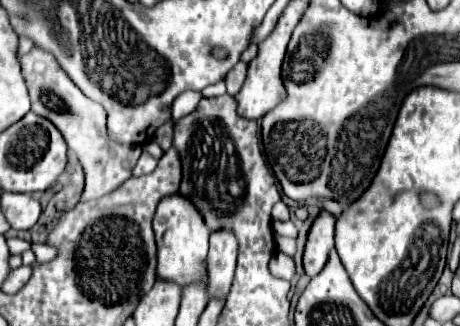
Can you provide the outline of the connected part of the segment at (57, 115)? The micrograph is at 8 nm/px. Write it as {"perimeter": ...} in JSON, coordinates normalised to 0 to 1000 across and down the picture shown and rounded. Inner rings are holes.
{"perimeter":[[[70,147],[61,166],[43,178],[48,190],[48,233],[57,245],[65,307],[70,307],[70,344],[87,350],[91,362],[104,362],[139,417],[152,460],[161,460],[183,509],[187,528],[187,577],[178,595],[178,620],[209,613],[243,583],[252,583],[265,558],[283,546],[287,509],[296,509],[304,485],[304,448],[261,448],[252,436],[239,436],[239,423],[226,405],[226,331],[196,301],[187,301],[165,258],[139,227],[139,215],[126,202],[122,178],[113,166]]]}

